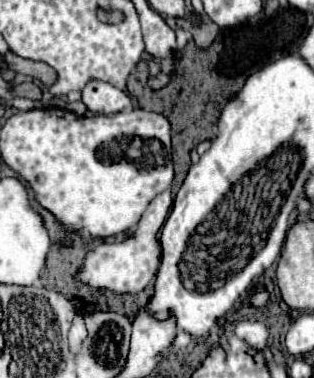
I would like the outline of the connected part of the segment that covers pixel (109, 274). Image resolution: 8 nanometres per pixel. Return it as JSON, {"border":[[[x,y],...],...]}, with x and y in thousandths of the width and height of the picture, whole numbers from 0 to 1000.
{"border":[[[525,503],[513,513],[500,513],[481,540],[468,545],[462,566],[449,571],[443,593],[424,608],[424,624],[404,630],[385,646],[315,646],[303,651],[290,667],[277,667],[271,693],[258,720],[245,725],[245,735],[296,762],[347,762],[373,778],[436,778],[449,772],[481,735],[500,720],[506,688],[513,688],[513,651],[500,640],[500,619],[513,608],[513,598],[525,593],[525,577],[538,566],[551,529],[545,529],[545,503]]]}

